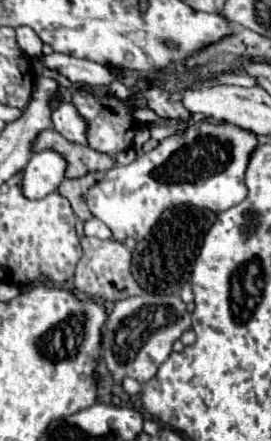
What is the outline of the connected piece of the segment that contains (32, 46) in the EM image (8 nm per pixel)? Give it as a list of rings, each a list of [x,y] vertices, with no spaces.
[[[18,27],[16,29],[16,39],[18,39],[20,49],[26,55],[30,55],[30,57],[40,57],[42,55],[42,41],[36,35],[34,29],[30,29],[30,27]]]

